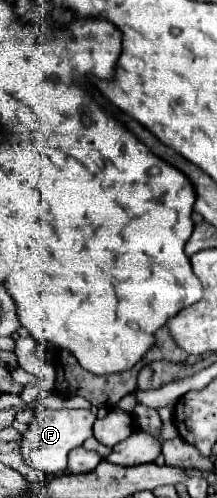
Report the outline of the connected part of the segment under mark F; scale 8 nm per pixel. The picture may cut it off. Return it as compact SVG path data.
M36 407L34 419L28 425L28 431L22 435L20 451L24 455L24 461L42 471L42 473L64 473L68 463L68 453L74 447L80 447L88 437L92 437L92 425L97 416L92 415L89 409L48 409L48 407Z

